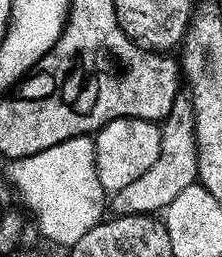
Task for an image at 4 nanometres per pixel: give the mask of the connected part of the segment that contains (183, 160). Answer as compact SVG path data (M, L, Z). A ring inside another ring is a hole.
M178 99L171 111L160 122L161 138L159 139L159 159L135 179L135 183L127 183L127 187L116 190L111 197L111 209L114 214L126 217L143 213L160 214L183 191L183 187L191 187L197 181L197 136L195 135L195 115L193 103L188 99Z

